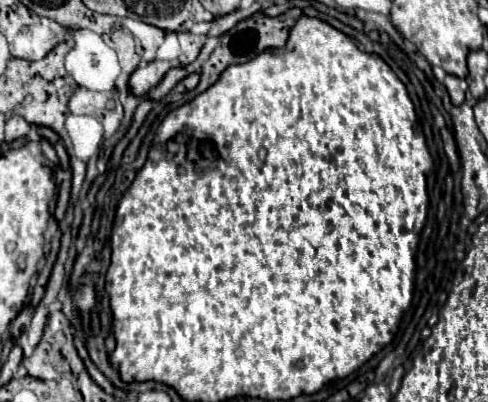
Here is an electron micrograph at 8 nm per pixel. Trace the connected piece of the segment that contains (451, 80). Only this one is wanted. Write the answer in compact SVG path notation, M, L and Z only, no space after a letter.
M447 75L447 77L445 77L445 87L447 87L447 93L449 93L453 105L461 105L461 103L465 101L467 81L463 81L463 79L459 79L459 77L453 77L453 75Z

